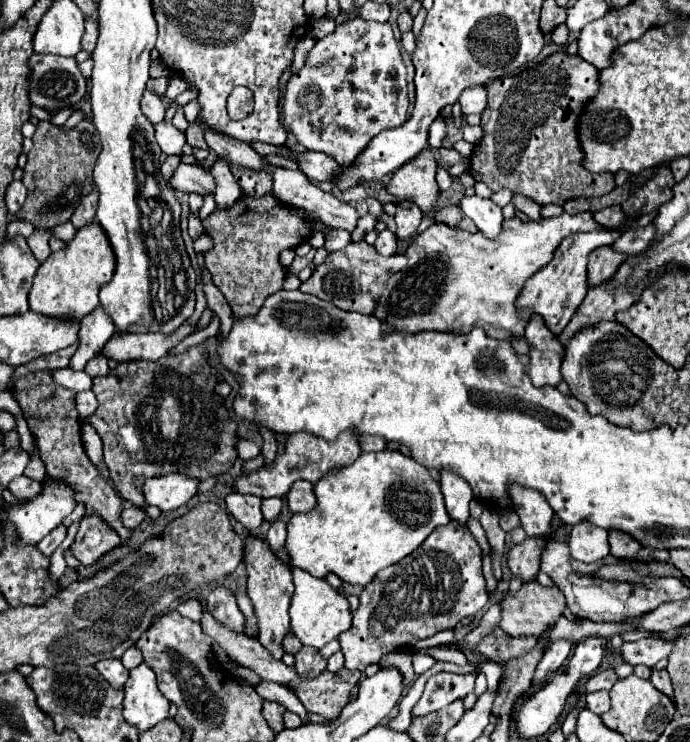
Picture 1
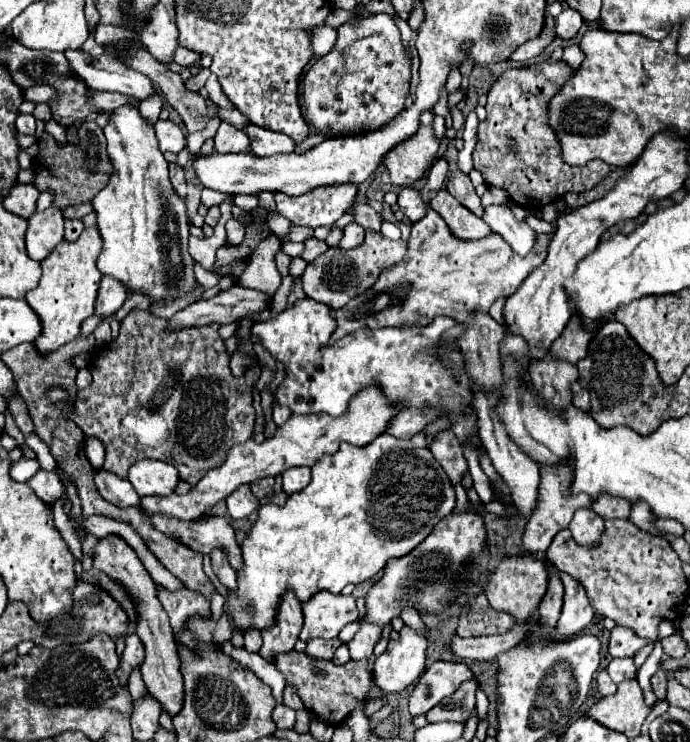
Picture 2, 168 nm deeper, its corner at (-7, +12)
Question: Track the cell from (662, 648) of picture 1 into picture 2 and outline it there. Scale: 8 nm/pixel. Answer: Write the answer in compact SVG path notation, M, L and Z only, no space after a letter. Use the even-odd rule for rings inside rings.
M616 626L610 630L610 640L608 640L608 652L614 658L624 658L624 656L634 656L644 644L648 644L646 638L638 638L632 630Z

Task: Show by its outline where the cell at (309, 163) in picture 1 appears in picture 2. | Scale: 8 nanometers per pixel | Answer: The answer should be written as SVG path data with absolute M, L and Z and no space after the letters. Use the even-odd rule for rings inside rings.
M248 124L244 132L250 138L250 152L256 156L274 156L274 154L294 152L294 142L286 134L264 130L254 124Z

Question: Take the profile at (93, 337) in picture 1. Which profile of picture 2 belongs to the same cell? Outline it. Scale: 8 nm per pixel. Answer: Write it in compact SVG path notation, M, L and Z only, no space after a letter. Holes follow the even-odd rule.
M102 276L94 314L102 316L102 318L112 316L122 308L126 298L128 298L128 292L124 292L124 288L120 288L120 284L116 284L116 280L112 280L112 276Z

